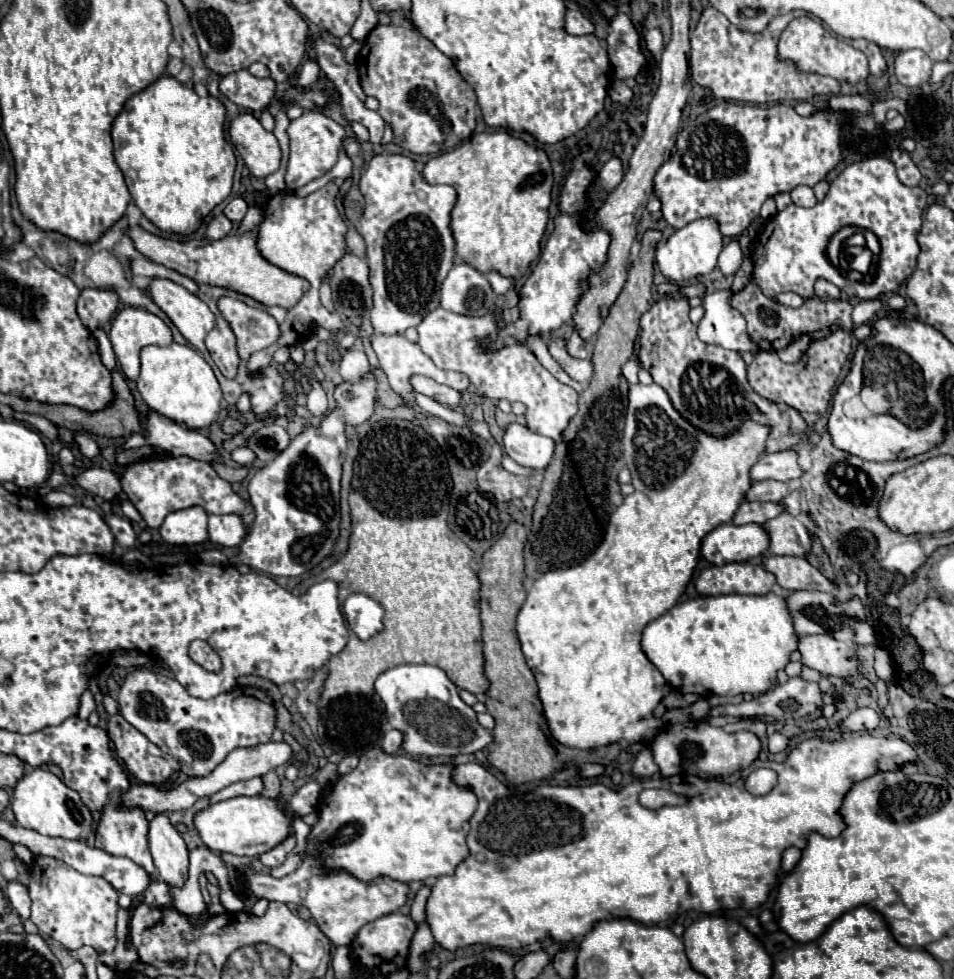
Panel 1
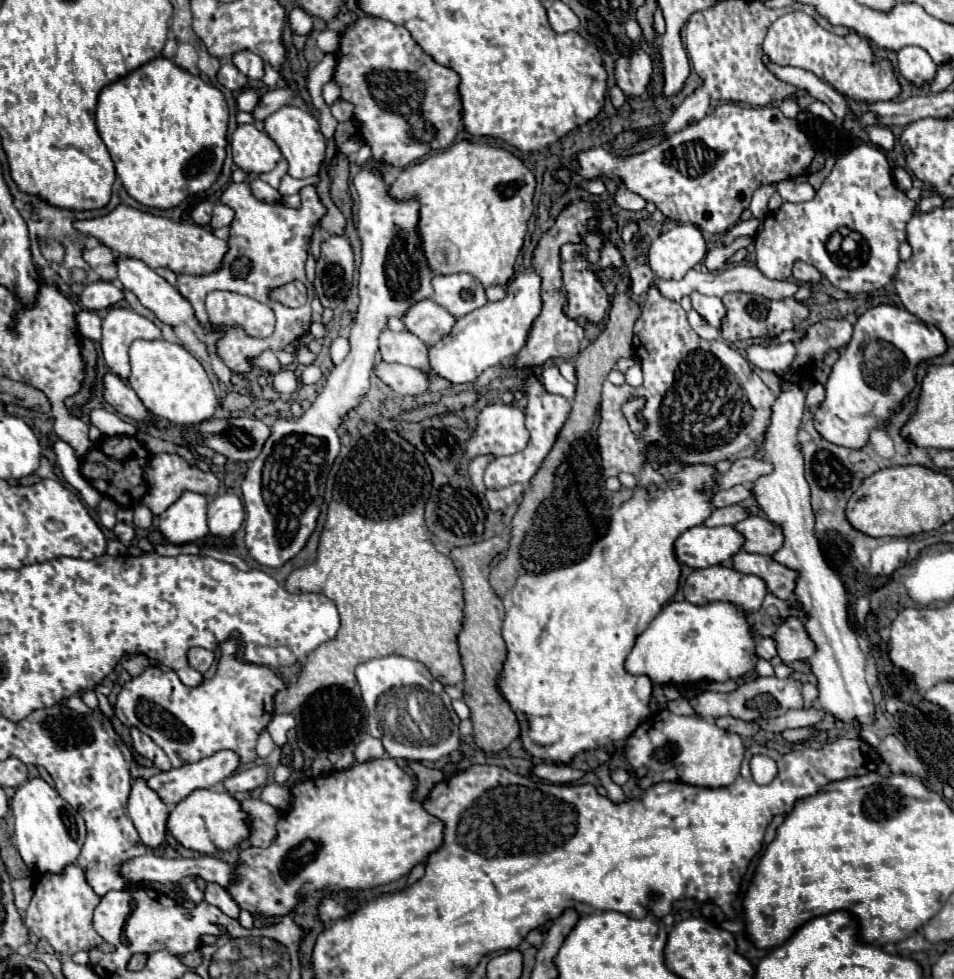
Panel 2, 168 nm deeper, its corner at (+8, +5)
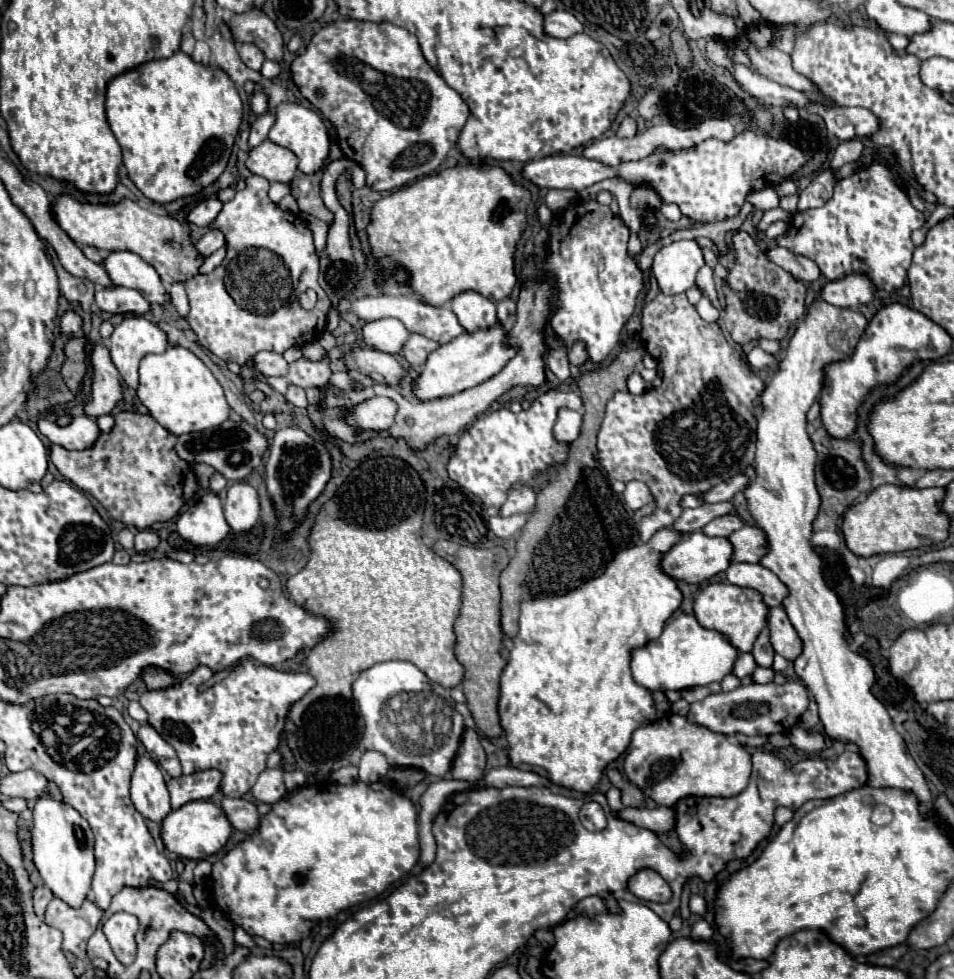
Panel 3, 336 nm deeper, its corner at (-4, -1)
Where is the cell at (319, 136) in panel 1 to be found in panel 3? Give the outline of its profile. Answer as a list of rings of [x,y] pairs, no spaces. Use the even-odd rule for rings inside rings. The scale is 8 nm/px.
[[[295,102],[281,104],[275,110],[275,124],[269,130],[269,140],[283,148],[289,148],[299,158],[299,170],[305,174],[317,172],[329,154],[329,134],[321,116],[315,110],[303,108],[301,104]]]

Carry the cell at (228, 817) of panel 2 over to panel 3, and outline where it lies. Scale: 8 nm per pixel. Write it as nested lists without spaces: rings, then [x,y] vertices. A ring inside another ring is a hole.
[[[195,800],[187,802],[185,806],[171,810],[161,822],[161,840],[167,852],[177,854],[179,858],[189,860],[203,860],[209,854],[219,852],[231,836],[231,826],[225,822],[225,814],[221,814],[221,806],[213,804],[211,800]]]

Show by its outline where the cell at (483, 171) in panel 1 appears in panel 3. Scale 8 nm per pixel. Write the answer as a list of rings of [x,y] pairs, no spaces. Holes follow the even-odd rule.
[[[455,166],[455,168],[447,168],[447,170],[441,170],[437,172],[435,176],[425,176],[421,180],[417,180],[415,184],[411,186],[403,186],[399,188],[399,192],[393,192],[393,194],[387,194],[385,198],[377,200],[375,206],[373,206],[373,212],[371,212],[371,222],[367,226],[367,234],[369,234],[369,246],[371,246],[371,252],[375,256],[375,260],[381,264],[381,280],[389,280],[393,270],[395,268],[403,268],[409,272],[409,290],[423,298],[427,304],[431,306],[443,306],[447,304],[453,296],[461,294],[461,292],[477,292],[493,302],[499,302],[503,298],[507,298],[513,290],[513,286],[517,284],[517,276],[515,276],[515,268],[513,268],[513,254],[515,254],[515,246],[517,246],[517,240],[521,238],[521,232],[525,228],[525,210],[527,210],[527,204],[531,202],[531,194],[519,186],[519,184],[513,184],[511,176],[499,168],[499,166],[481,166],[481,168],[475,168],[475,166]]]

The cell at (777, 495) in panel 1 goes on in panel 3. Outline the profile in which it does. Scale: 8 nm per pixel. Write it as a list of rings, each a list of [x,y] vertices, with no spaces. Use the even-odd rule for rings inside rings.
[[[721,502],[721,504],[703,504],[699,508],[693,510],[683,510],[683,514],[673,522],[673,530],[681,532],[681,536],[689,536],[697,530],[701,530],[707,522],[711,522],[717,516],[729,514],[733,510],[733,506],[729,502]]]

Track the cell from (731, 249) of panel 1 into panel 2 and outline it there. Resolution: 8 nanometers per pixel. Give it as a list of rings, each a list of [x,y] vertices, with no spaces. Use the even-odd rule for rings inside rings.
[[[755,218],[747,220],[747,222],[737,222],[727,234],[723,234],[723,246],[729,246],[739,236],[755,236],[761,230],[761,224],[763,222],[755,220]]]

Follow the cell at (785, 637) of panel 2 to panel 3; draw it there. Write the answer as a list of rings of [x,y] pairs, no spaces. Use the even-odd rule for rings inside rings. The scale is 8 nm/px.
[[[769,608],[767,612],[767,628],[769,628],[769,642],[773,650],[787,660],[797,658],[801,654],[801,638],[797,638],[797,632],[793,626],[789,626],[789,620],[785,618],[785,610]]]

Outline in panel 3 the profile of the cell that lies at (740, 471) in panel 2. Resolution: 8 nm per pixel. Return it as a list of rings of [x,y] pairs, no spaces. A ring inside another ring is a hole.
[[[737,474],[737,476],[733,476],[733,478],[725,480],[725,482],[709,488],[707,492],[695,494],[695,496],[697,496],[699,500],[711,502],[711,504],[713,504],[713,502],[727,502],[727,500],[731,500],[737,492],[741,492],[747,484],[749,484],[749,478],[747,478],[745,474]]]

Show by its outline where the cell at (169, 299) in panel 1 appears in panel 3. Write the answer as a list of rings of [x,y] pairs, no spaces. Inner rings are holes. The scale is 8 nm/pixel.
[[[115,250],[103,260],[103,268],[115,286],[141,290],[143,298],[151,304],[167,304],[169,294],[165,292],[159,274],[143,258],[127,250]]]

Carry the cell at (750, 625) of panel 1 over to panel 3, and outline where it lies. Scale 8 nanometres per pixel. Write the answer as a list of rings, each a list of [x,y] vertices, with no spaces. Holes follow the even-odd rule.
[[[679,614],[665,624],[657,642],[651,640],[631,652],[631,672],[633,680],[651,692],[685,690],[693,686],[707,686],[709,682],[721,682],[723,676],[731,674],[735,658],[737,650],[733,650],[733,646],[725,642],[721,634],[703,628],[695,616]]]

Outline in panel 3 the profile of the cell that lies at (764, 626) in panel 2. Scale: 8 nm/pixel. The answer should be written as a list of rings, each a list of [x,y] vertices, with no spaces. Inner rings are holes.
[[[765,628],[759,632],[755,644],[753,644],[753,658],[755,658],[755,664],[757,666],[763,666],[763,668],[769,668],[773,664],[773,648],[769,646],[769,634],[765,634]]]

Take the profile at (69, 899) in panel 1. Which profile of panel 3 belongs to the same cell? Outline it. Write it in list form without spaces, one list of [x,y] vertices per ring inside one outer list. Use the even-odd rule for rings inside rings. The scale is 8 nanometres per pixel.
[[[53,898],[47,906],[45,922],[63,932],[63,950],[65,952],[75,954],[79,960],[87,960],[85,946],[87,946],[87,940],[91,938],[93,930],[97,928],[101,914],[103,912],[89,900],[85,900],[81,908],[73,910],[59,898]]]

